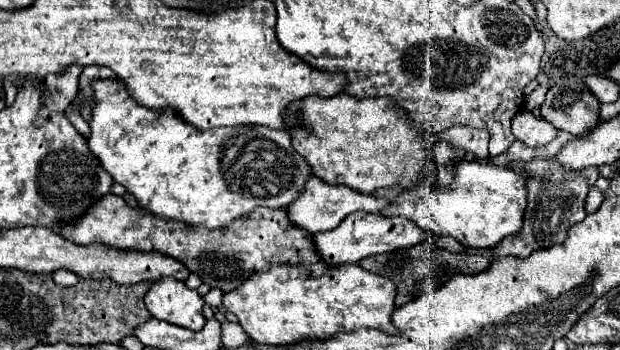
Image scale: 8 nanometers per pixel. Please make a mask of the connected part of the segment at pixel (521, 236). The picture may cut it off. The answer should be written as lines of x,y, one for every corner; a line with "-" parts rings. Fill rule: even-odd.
534,159
534,161
528,161
528,163
512,161
510,169
516,169
516,173
530,173
532,175
532,177
526,179
528,209
524,213
524,229
516,237
504,239
494,251
496,257
502,257
502,255
528,257
536,249
544,249
548,245
564,241
566,231
586,217
588,189
600,177
596,167
588,167
584,171
574,173
574,171
564,171
560,165
552,163
552,159

